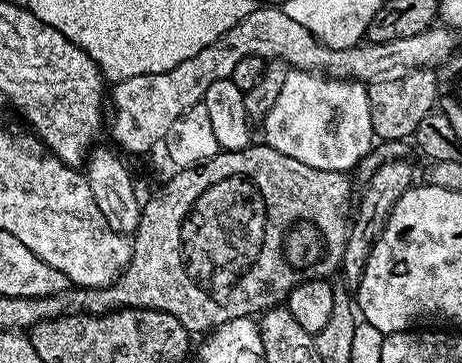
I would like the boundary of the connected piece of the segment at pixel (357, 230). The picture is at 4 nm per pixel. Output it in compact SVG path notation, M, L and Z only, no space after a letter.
M408 160L382 164L377 172L374 173L374 176L371 177L370 182L364 184L359 191L360 211L357 214L355 211L354 217L351 219L346 248L340 261L340 270L342 275L344 274L342 282L349 291L354 292L358 288L358 284L362 280L366 260L374 248L376 239L379 238L380 233L384 230L384 225L388 222L388 217L394 208L394 204L398 204L401 196L406 191L411 190L414 185L411 164L412 162Z

